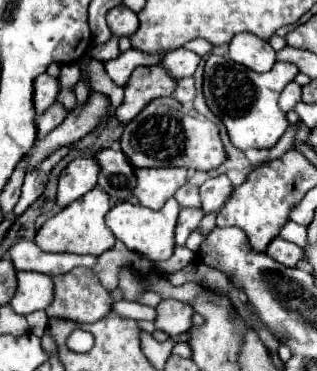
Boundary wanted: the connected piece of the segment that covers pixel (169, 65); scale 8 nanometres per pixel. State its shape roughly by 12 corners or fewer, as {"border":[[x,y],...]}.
{"border":[[185,48],[165,54],[159,64],[175,80],[191,76],[199,58]]}

